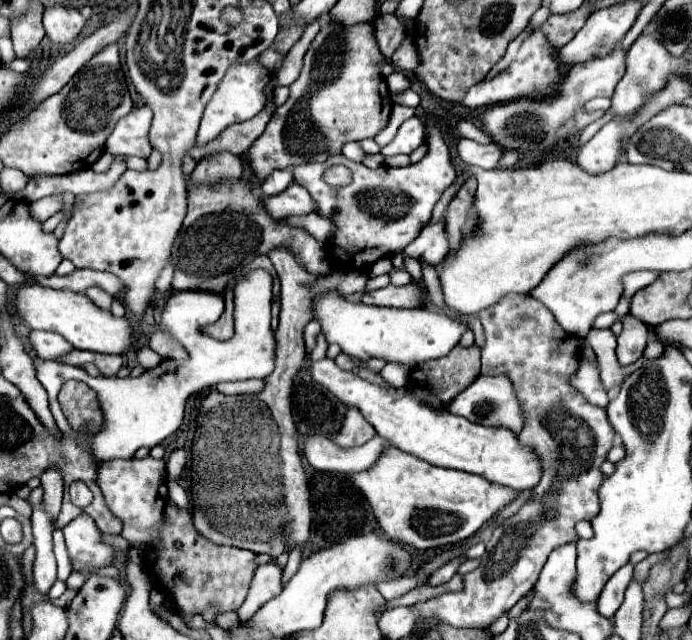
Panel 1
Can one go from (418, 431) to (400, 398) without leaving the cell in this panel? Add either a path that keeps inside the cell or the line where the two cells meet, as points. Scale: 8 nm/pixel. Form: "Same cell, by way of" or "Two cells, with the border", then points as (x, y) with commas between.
Same cell, by way of (409, 415)

